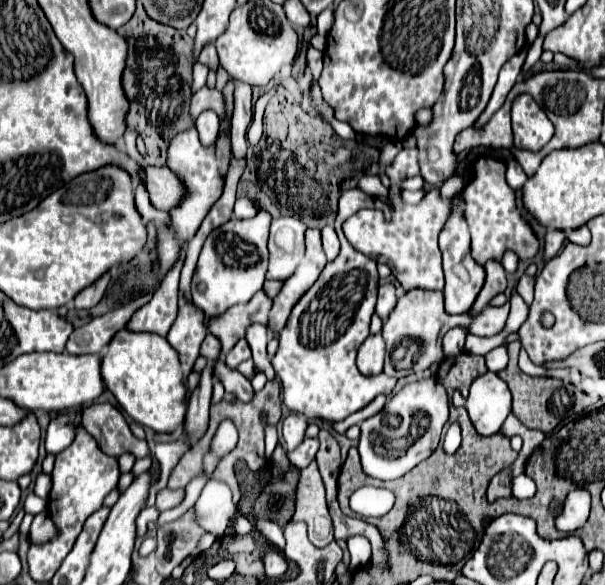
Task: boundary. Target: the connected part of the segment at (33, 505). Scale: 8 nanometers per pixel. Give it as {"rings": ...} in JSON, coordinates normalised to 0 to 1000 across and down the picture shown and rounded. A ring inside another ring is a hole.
{"rings":[[[53,841],[41,853],[38,870],[41,877],[58,882],[78,872],[78,856],[78,853],[71,853]]]}

